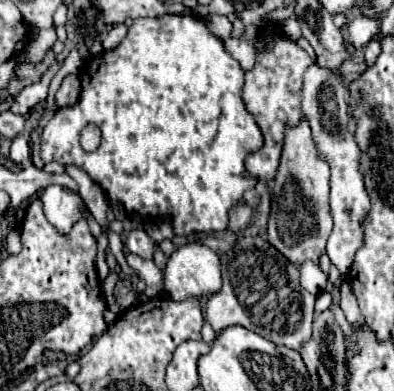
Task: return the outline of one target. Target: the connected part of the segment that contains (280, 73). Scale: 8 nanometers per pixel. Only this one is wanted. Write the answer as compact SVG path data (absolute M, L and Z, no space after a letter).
M265 26L263 34L273 34L275 42L263 52L257 52L257 62L253 70L245 72L245 86L243 86L243 102L247 112L255 118L261 134L263 134L263 146L249 154L245 158L247 172L259 182L269 182L275 176L275 170L279 166L279 156L283 148L283 132L285 126L293 126L301 118L301 84L303 84L303 72L313 64L313 60L303 52L295 42L281 36L277 26Z

